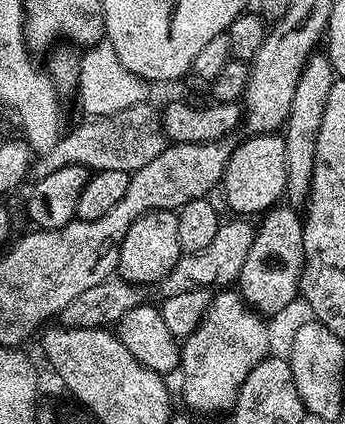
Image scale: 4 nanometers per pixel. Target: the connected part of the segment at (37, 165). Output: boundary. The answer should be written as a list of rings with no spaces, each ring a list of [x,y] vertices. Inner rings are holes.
[[[144,101],[117,113],[87,117],[82,120],[84,123],[77,124],[72,131],[71,128],[64,130],[57,145],[32,162],[30,178],[36,180],[49,177],[49,173],[57,173],[57,169],[65,169],[69,165],[85,167],[91,173],[105,169],[121,169],[130,173],[149,165],[149,161],[153,161],[153,157],[157,157],[157,153],[169,145],[160,116],[149,104]]]

